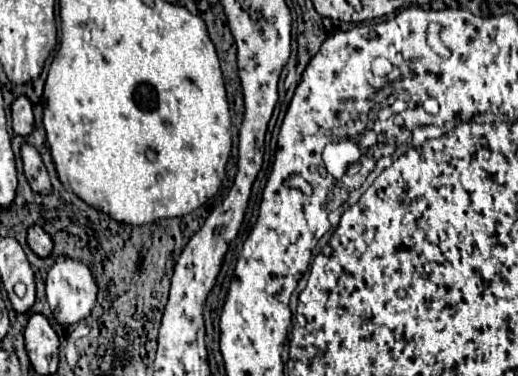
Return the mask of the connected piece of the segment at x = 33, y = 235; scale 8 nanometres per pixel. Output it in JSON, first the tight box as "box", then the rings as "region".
{"box":[26,225,54,257],"region":[[[30,225],[30,229],[28,229],[28,239],[26,239],[26,241],[28,241],[30,249],[32,249],[38,257],[48,257],[50,251],[52,251],[52,247],[54,247],[50,235],[48,235],[40,225]]]}

